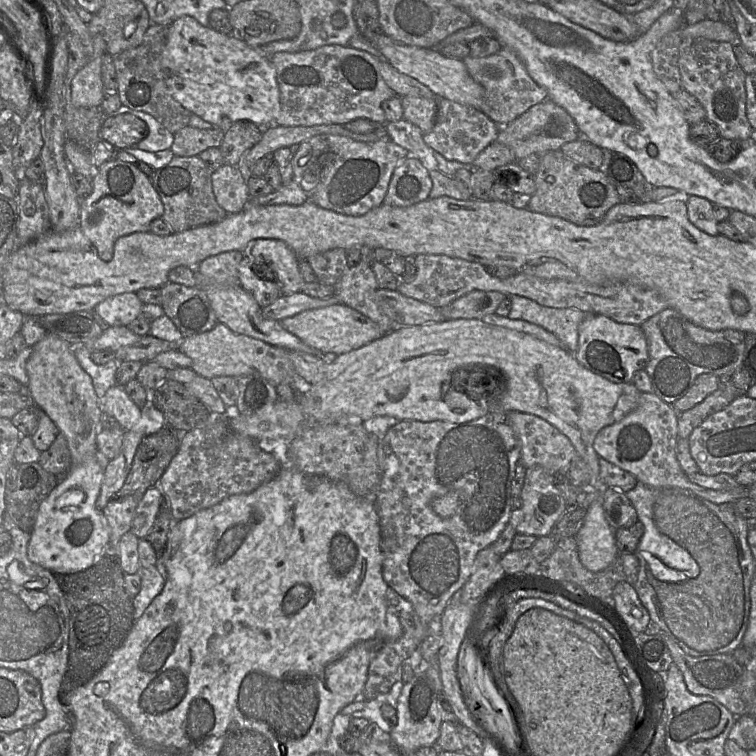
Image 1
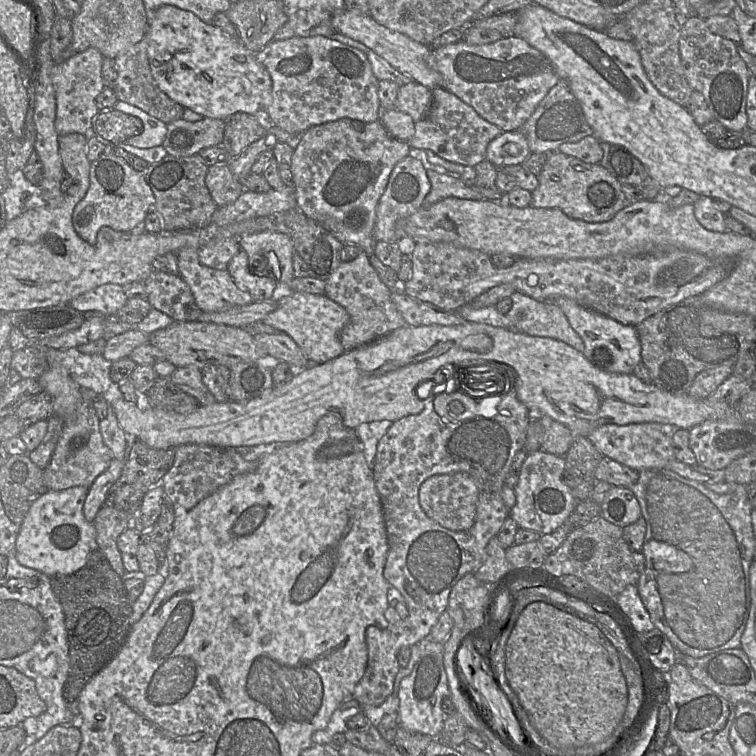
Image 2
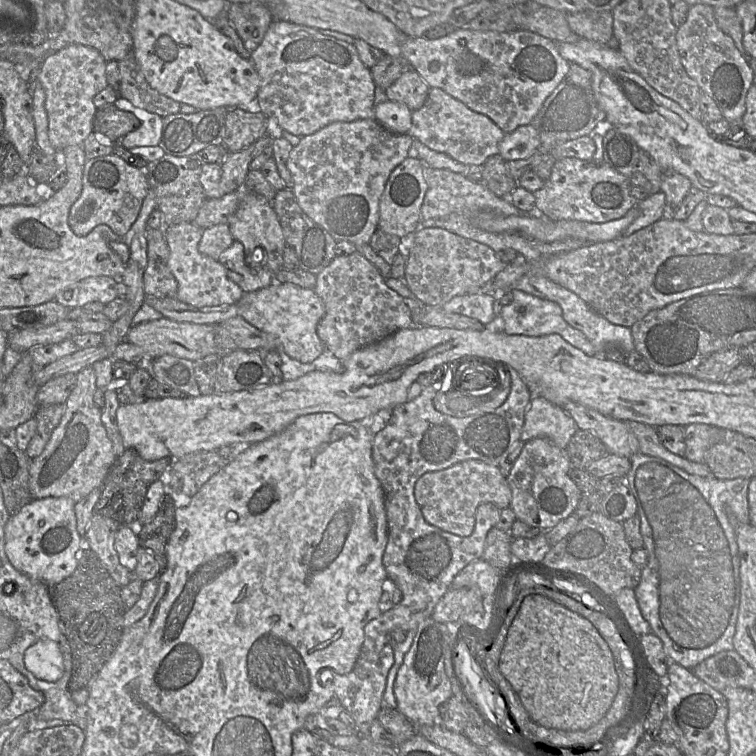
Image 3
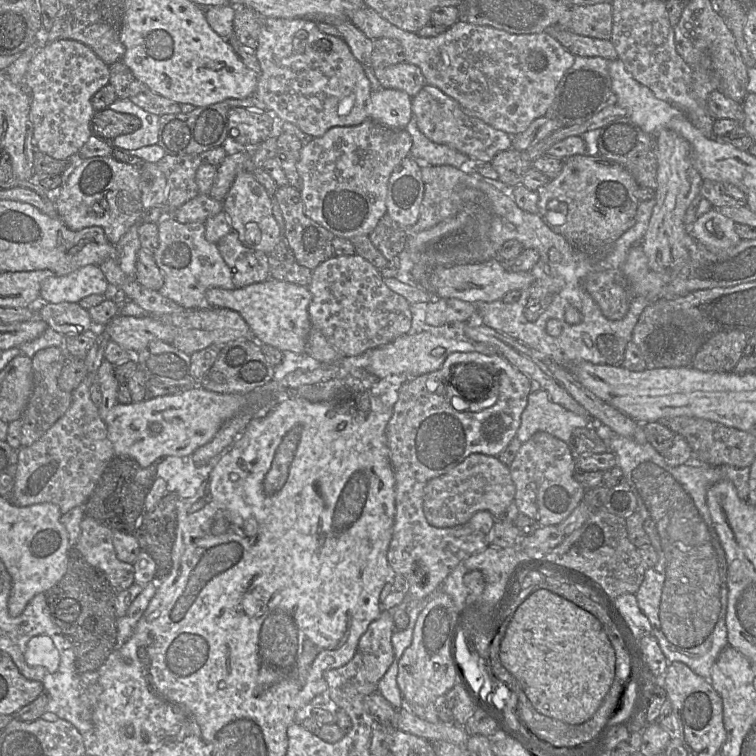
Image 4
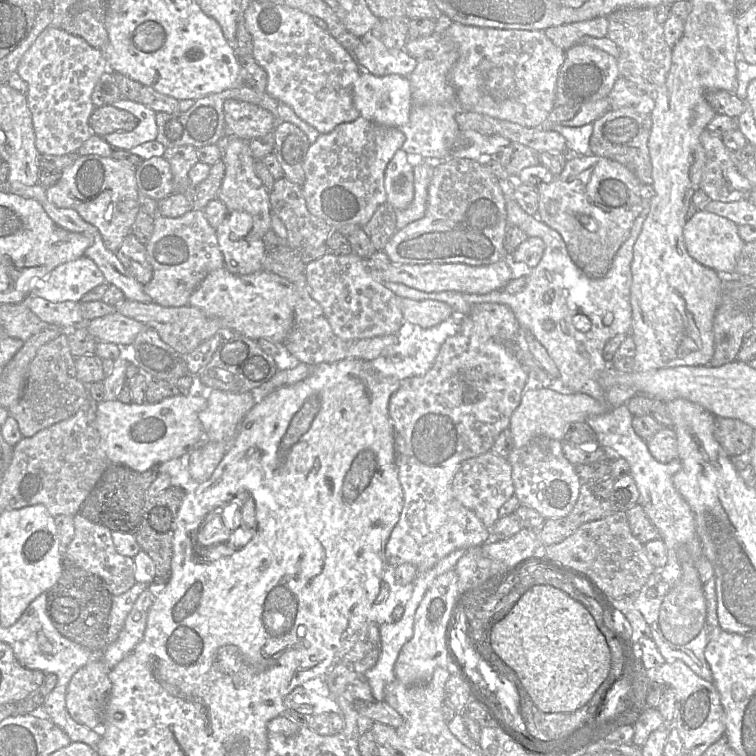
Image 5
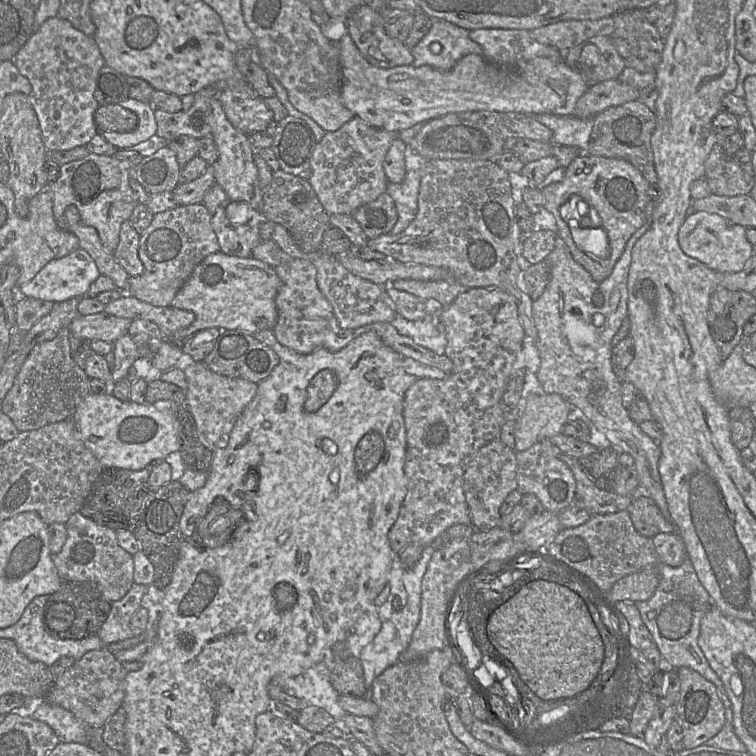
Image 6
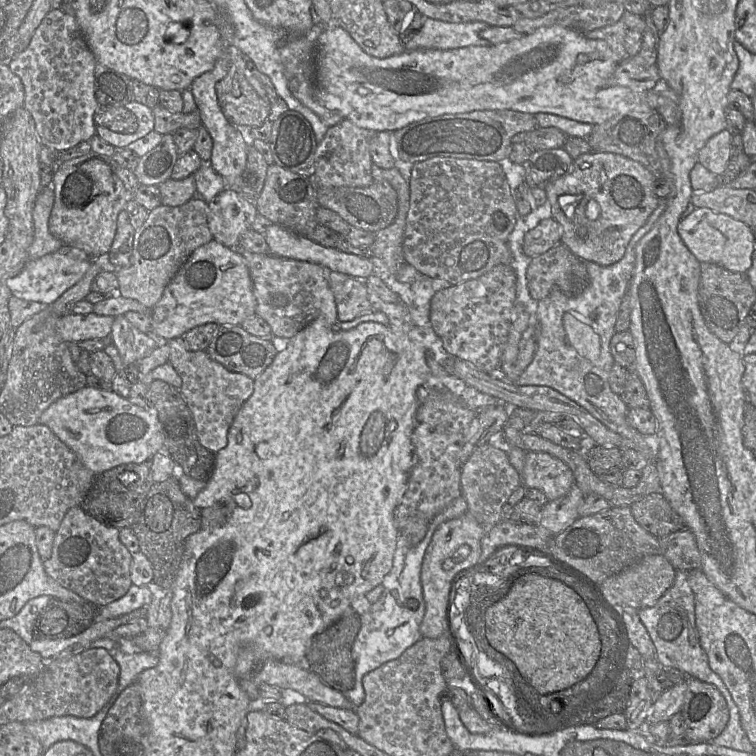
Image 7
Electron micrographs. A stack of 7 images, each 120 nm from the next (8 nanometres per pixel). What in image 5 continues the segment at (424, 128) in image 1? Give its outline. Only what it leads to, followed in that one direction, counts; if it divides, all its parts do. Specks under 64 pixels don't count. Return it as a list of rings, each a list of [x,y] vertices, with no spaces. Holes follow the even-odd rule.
[[[371,32],[360,38],[352,54],[359,65],[378,77],[390,74],[409,77],[417,65],[417,60],[405,49],[389,49]]]

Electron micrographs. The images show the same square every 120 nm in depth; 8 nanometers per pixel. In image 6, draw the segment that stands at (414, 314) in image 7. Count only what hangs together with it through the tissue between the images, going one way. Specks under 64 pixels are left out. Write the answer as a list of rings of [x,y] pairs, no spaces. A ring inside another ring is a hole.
[[[435,300],[426,302],[426,315],[421,320],[409,321],[396,314],[391,324],[404,336],[410,337],[417,345],[437,355],[445,355],[447,345],[445,328],[440,320],[442,306]]]

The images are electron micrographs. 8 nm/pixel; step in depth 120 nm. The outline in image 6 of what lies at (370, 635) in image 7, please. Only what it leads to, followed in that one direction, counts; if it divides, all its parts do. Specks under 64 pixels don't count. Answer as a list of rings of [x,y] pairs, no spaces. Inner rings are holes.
[[[456,524],[451,526],[437,537],[429,546],[424,547],[422,556],[414,567],[404,570],[402,582],[407,593],[406,604],[399,611],[394,611],[388,620],[382,622],[379,632],[370,643],[361,649],[361,653],[358,657],[362,666],[366,688],[364,696],[365,699],[371,700],[372,683],[374,679],[388,667],[398,662],[400,654],[408,647],[411,641],[412,634],[420,620],[422,579],[433,553],[454,539],[465,539],[469,541],[474,531],[476,530],[472,525]]]

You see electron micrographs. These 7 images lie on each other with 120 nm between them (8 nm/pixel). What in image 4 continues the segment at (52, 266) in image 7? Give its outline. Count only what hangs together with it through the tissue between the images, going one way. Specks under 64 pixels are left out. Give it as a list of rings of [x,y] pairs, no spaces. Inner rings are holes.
[[[86,265],[64,276],[43,281],[39,303],[78,303],[83,298],[106,292],[108,281],[98,265]]]

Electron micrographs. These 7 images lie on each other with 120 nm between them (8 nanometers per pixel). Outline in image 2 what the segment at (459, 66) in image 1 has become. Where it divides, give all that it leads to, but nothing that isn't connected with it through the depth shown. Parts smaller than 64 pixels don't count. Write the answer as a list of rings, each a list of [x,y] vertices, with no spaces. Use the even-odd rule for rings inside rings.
[[[345,8],[332,18],[335,32],[359,41],[384,58],[392,67],[409,76],[412,80],[433,90],[442,87],[442,76],[435,69],[435,57],[431,45],[414,41],[405,34],[388,29],[376,22],[370,14]]]

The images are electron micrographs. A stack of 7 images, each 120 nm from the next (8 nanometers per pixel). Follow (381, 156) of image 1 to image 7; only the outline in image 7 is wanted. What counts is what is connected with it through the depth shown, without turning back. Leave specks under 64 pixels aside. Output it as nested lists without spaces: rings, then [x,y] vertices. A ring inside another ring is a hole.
[[[343,119],[338,124],[329,127],[324,139],[318,144],[315,162],[316,178],[318,183],[324,187],[367,187],[374,182],[372,175],[373,161],[370,153],[370,140],[374,133],[381,131],[370,131],[368,129],[356,126],[352,121]]]

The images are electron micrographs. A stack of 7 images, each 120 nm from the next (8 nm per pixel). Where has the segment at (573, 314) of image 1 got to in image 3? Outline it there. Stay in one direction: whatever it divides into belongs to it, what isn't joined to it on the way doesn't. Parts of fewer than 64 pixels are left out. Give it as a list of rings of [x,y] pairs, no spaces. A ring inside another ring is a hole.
[[[513,290],[511,292],[513,300],[509,305],[501,306],[499,299],[495,301],[495,314],[502,317],[504,321],[504,333],[508,335],[524,335],[529,337],[558,334],[566,342],[581,350],[586,355],[597,356],[597,352],[588,338],[581,331],[573,328],[565,321],[562,314],[562,308],[557,303],[525,293],[521,290]],[[520,307],[525,308],[524,314],[520,314]]]

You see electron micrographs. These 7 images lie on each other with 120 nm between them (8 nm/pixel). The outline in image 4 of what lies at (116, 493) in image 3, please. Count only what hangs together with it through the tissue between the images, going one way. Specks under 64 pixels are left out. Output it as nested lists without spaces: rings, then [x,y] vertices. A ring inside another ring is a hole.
[[[114,456],[103,469],[95,487],[84,502],[84,517],[90,517],[112,531],[134,535],[134,532],[142,519],[145,511],[146,496],[158,477],[157,467],[161,460],[154,461],[148,467],[141,467],[135,460],[129,457]]]

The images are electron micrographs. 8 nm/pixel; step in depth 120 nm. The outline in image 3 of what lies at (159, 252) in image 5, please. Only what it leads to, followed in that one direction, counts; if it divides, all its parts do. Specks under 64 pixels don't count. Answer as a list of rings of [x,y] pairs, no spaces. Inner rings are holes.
[[[194,223],[164,226],[164,236],[170,251],[166,266],[178,283],[175,298],[198,308],[236,304],[244,292],[239,285],[229,279],[225,267],[218,260],[199,252],[198,244],[202,234],[203,229]]]

